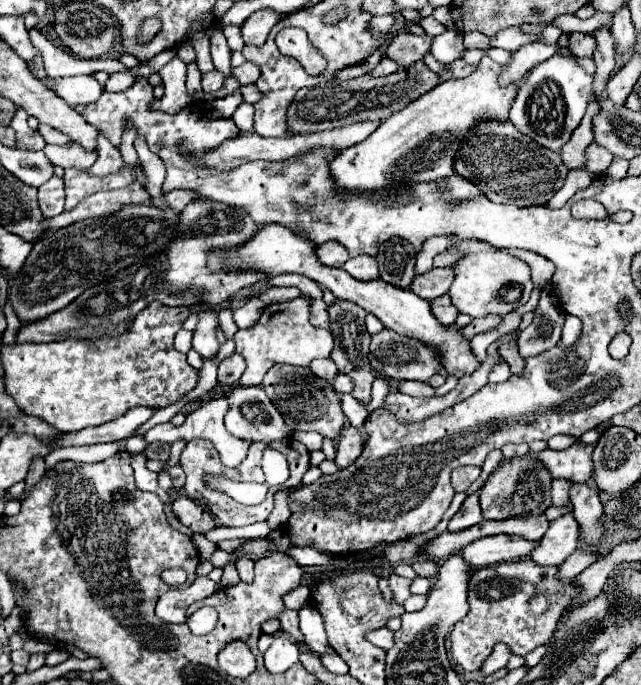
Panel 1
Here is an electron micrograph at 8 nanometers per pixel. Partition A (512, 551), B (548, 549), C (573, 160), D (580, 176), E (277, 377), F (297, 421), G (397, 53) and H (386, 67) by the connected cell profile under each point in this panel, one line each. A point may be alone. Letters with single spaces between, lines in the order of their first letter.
A
B
C
D
E F
G
H

